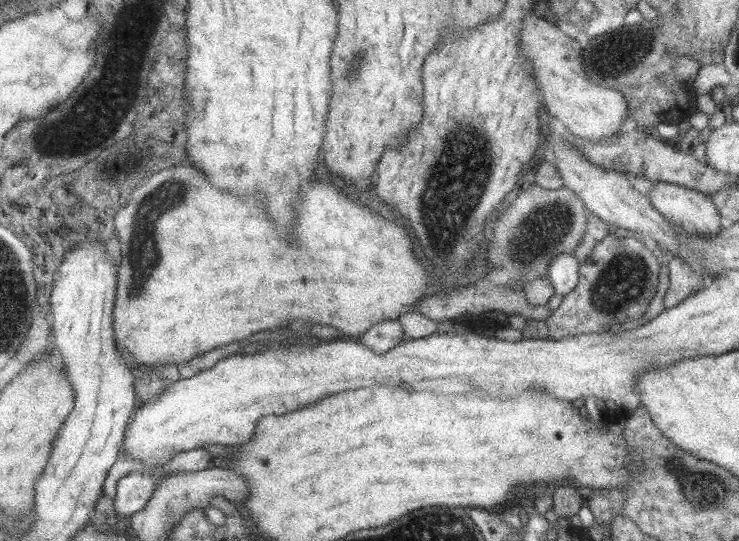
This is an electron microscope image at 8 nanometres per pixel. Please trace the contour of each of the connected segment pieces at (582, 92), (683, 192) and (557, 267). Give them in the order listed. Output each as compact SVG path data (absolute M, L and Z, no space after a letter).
M527 13L520 20L518 36L520 56L528 62L531 73L541 95L541 106L549 118L563 123L571 132L571 138L585 142L605 140L618 133L618 127L627 119L625 98L615 89L593 85L587 81L580 59L581 48L567 35L564 35L554 23L545 18Z
M657 182L646 196L648 201L655 207L655 210L671 226L675 226L683 234L687 234L690 237L708 237L709 235L716 235L717 232L721 231L720 216L708 195L679 186L678 184Z
M557 253L547 265L546 277L555 294L565 296L578 283L578 261L571 253Z

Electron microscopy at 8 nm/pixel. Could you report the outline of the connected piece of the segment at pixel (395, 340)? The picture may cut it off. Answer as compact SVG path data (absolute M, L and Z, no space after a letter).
M398 319L384 320L372 326L367 332L359 336L363 344L372 348L375 352L383 354L403 342L405 327Z

